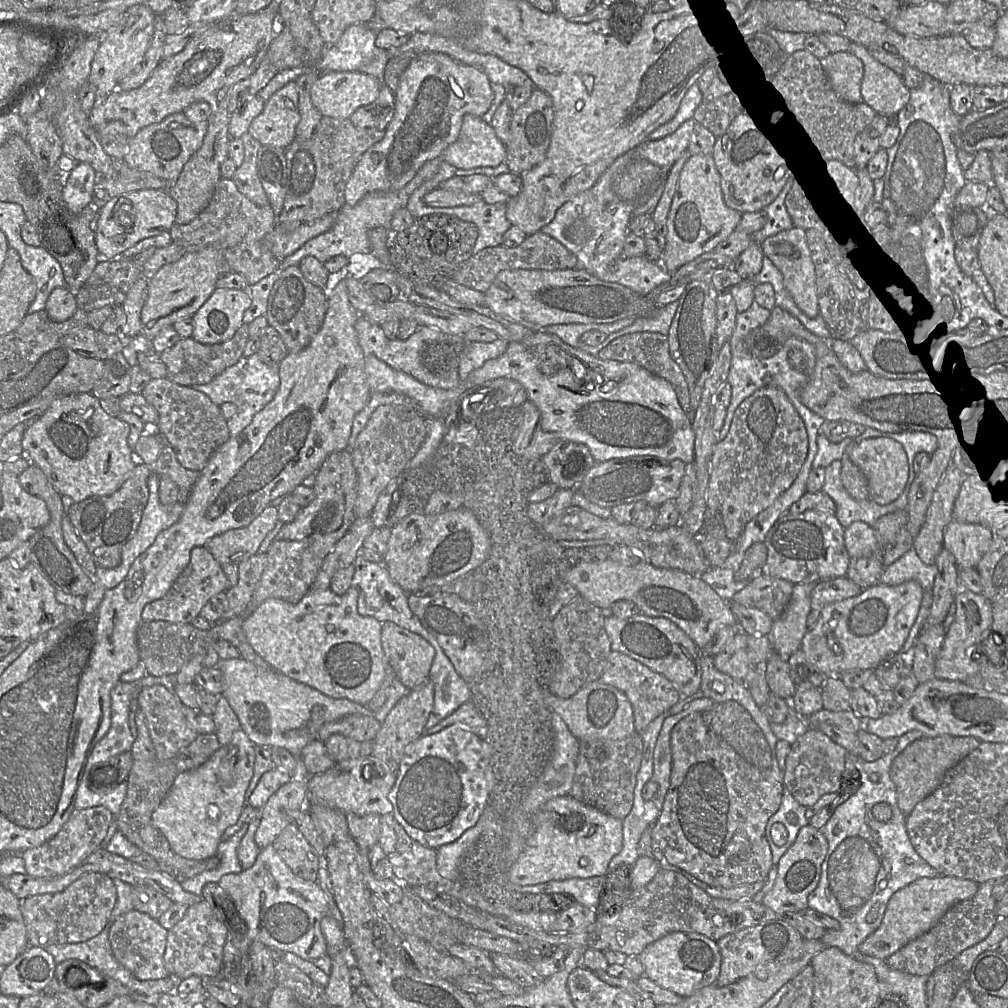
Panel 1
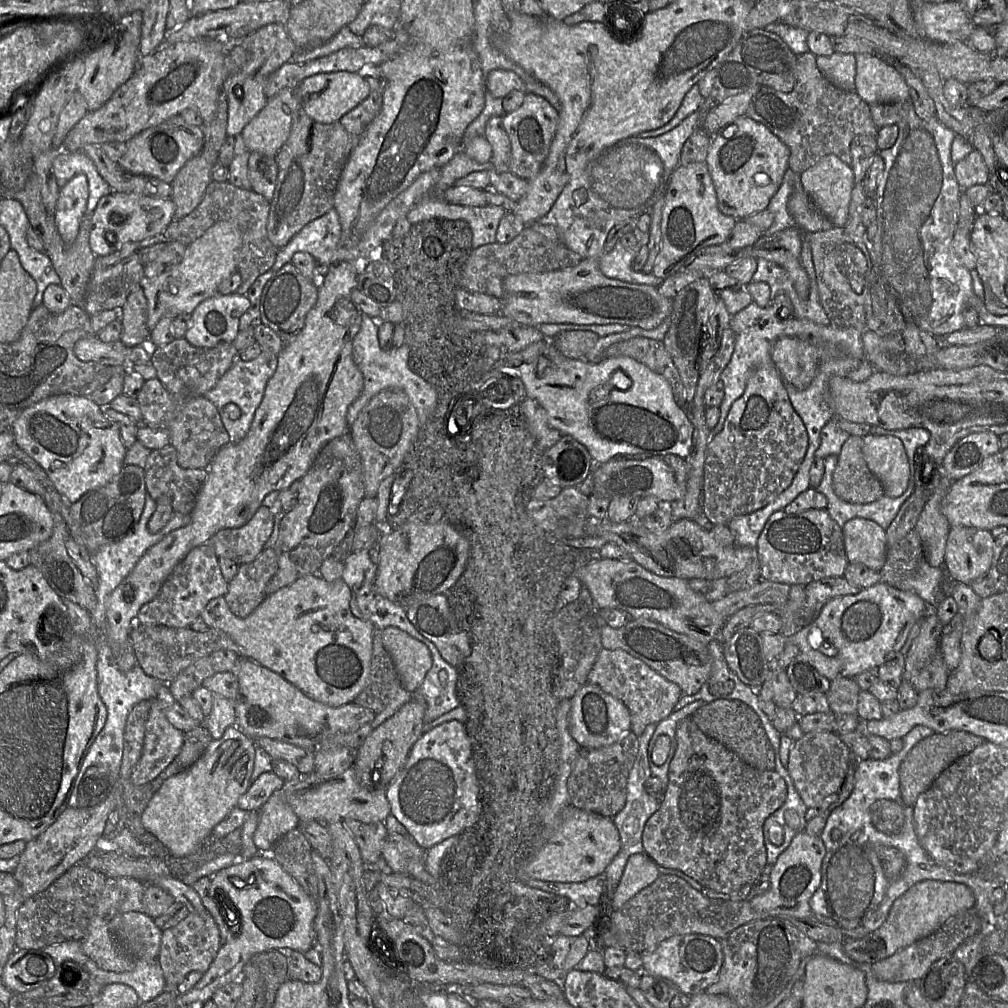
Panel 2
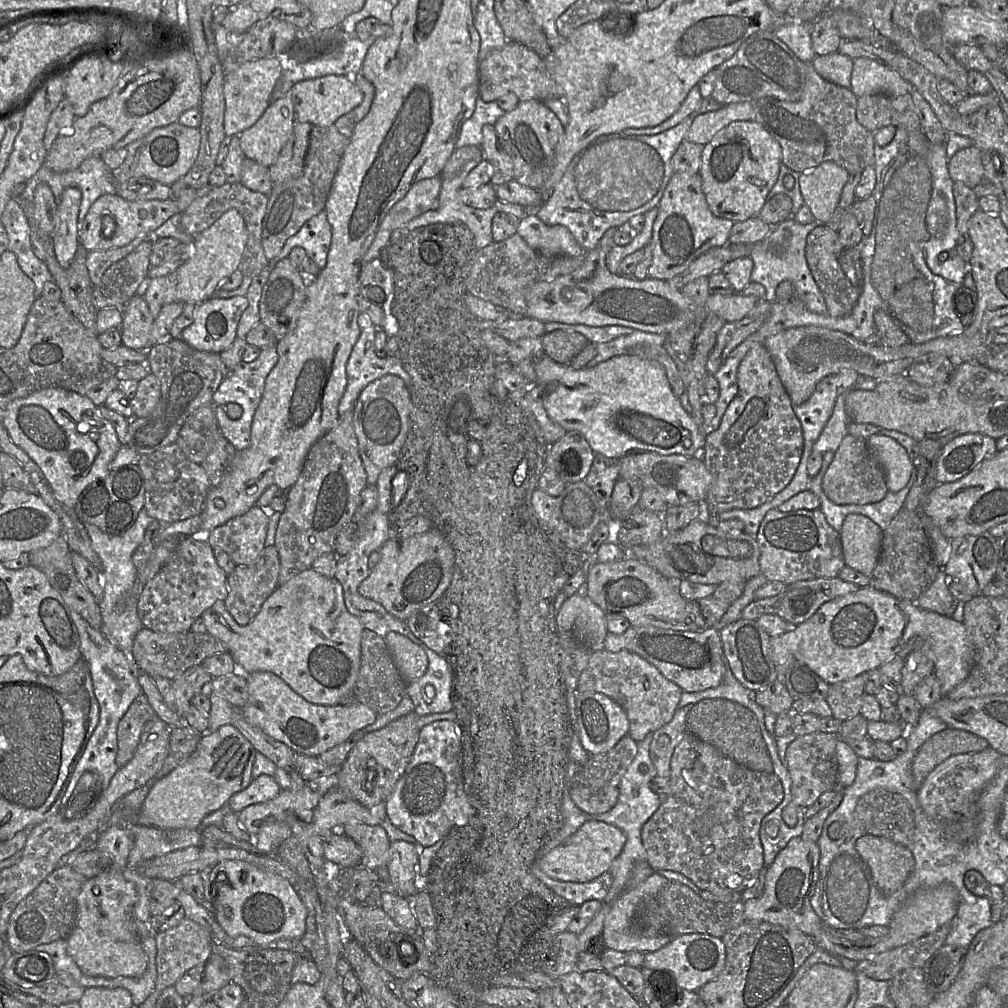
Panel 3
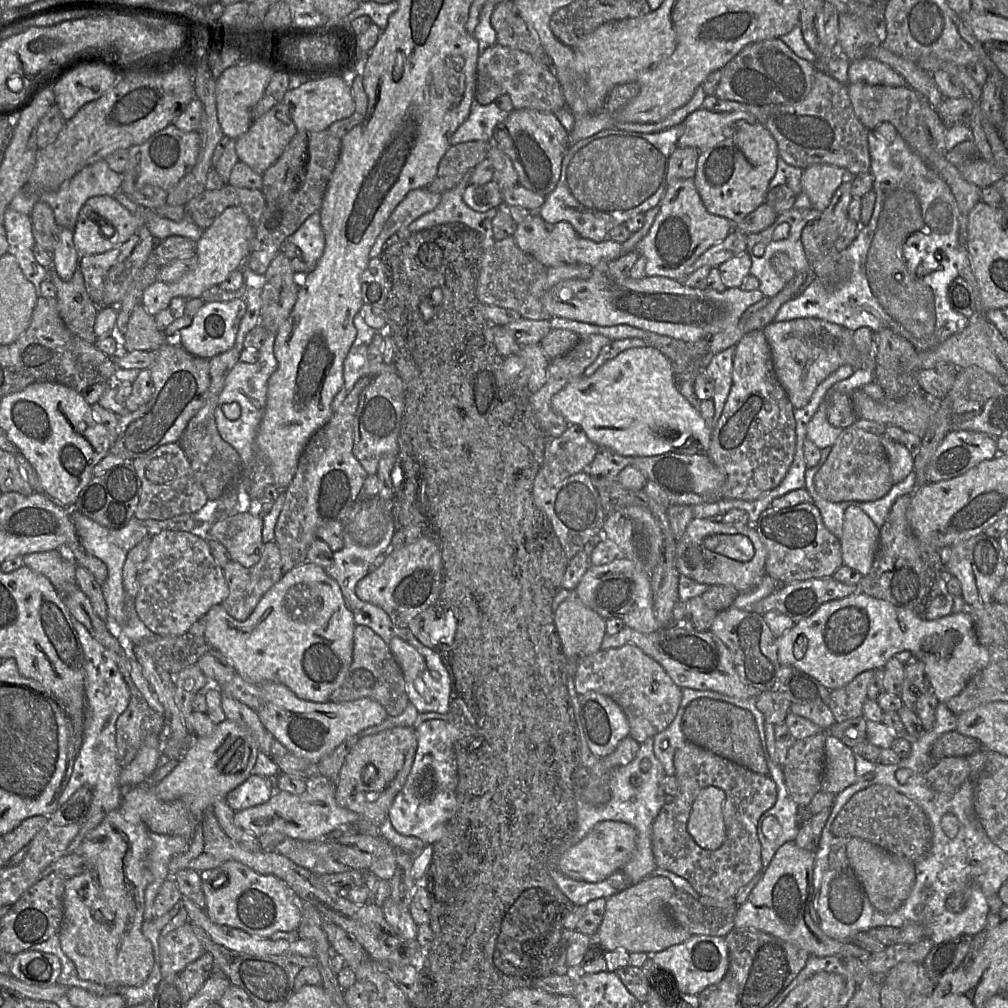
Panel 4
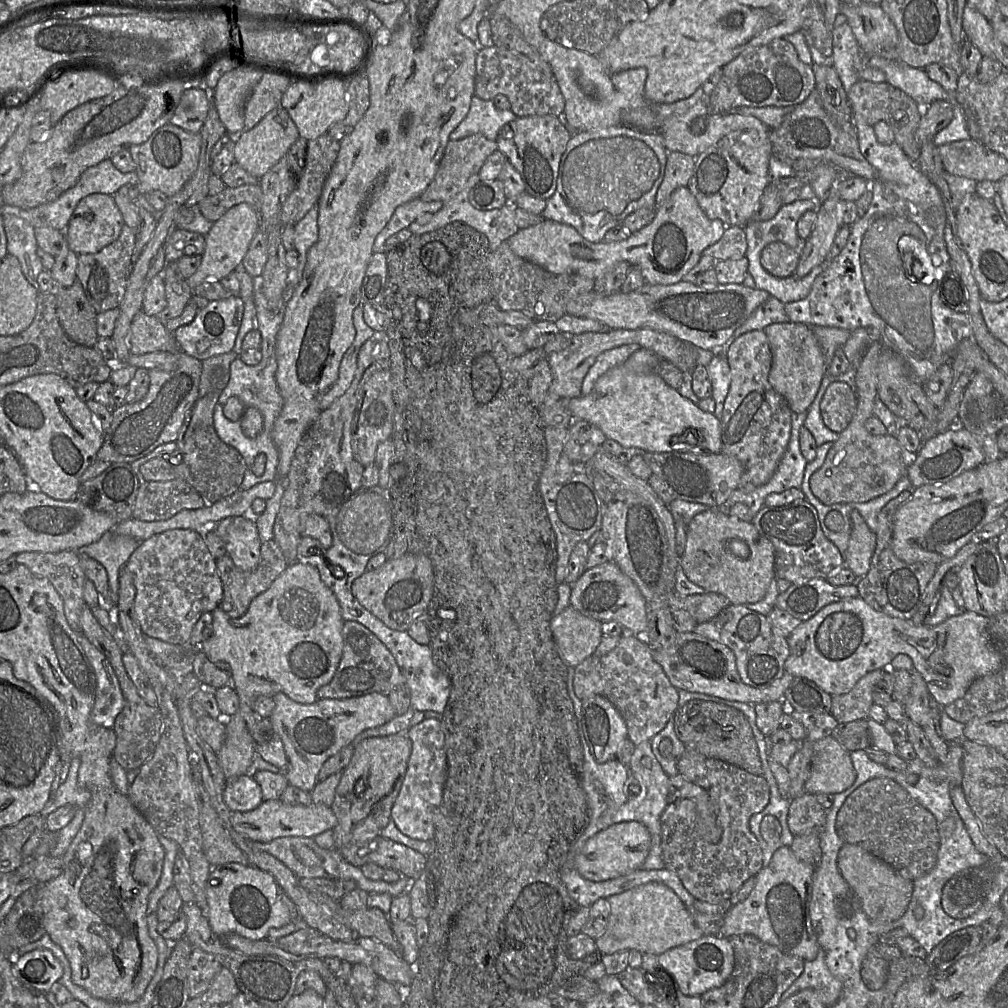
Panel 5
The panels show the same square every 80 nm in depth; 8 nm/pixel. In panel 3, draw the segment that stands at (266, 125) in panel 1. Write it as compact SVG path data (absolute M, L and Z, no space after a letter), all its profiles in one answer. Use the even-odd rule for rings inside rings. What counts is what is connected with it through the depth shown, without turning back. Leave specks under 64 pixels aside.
M289 93L271 101L262 116L240 134L245 157L270 167L290 139L294 122L294 105Z

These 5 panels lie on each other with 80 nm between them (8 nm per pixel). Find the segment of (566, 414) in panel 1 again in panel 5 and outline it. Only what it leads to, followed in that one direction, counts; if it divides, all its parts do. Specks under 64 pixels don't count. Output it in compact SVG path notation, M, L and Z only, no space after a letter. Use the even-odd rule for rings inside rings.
M640 348L621 365L609 369L595 382L591 392L572 398L568 407L573 420L584 420L598 427L608 439L625 448L638 448L644 452L663 453L670 451L721 453L721 422L713 413L702 411L697 404L680 395L657 373L661 358L652 350Z

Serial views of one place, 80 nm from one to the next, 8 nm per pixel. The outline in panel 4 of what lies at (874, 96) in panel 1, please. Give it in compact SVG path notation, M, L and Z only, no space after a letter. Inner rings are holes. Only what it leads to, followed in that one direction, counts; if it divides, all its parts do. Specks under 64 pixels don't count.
M870 56L851 62L848 71L849 83L864 82L871 85L900 87L907 85L905 79L887 64Z

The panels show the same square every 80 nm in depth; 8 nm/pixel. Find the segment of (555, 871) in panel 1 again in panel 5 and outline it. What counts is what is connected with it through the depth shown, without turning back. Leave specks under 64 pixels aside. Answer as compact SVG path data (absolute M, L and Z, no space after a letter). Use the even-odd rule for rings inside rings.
M640 822L613 824L591 837L574 859L574 867L587 880L601 882L640 869L649 853L651 835Z

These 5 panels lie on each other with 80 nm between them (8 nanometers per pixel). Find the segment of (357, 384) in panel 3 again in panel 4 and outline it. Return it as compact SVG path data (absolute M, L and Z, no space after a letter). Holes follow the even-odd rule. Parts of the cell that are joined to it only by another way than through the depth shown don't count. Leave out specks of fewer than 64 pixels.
M360 312L354 317L354 325L357 329L357 335L344 360L344 384L332 401L334 412L340 407L360 378L375 378L384 372L395 372L392 363L375 362L368 357L369 344L378 332L366 324Z

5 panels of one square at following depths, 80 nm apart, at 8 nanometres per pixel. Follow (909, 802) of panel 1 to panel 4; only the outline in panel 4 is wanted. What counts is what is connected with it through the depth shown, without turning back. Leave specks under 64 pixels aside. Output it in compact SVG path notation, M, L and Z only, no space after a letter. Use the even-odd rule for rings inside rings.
M957 730L940 735L930 750L931 767L945 757L969 756L983 749L981 742L973 737L965 736Z

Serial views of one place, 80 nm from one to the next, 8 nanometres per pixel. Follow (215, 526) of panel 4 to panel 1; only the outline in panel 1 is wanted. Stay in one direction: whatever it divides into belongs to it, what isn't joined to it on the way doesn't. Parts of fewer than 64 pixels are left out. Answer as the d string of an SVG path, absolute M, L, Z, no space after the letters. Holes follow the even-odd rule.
M269 505L248 526L216 535L204 546L221 565L238 565L258 553L261 543L277 521L278 509Z

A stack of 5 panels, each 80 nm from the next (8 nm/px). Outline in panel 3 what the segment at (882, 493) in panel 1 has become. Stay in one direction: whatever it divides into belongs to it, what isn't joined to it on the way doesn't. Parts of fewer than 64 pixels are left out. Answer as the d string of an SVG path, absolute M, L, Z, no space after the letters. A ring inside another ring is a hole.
M874 434L866 439L871 454L883 467L888 490L897 492L910 480L913 461L904 446L884 434Z

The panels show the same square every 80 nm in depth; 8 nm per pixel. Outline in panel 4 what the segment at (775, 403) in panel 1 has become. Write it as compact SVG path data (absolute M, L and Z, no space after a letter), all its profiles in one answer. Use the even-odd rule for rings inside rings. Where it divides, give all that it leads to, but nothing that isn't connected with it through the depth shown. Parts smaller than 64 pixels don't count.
M763 330L751 331L735 345L732 368L732 386L722 414L712 428L708 457L725 478L724 500L754 501L776 488L785 478L795 455L796 422L794 408L778 381L772 354Z

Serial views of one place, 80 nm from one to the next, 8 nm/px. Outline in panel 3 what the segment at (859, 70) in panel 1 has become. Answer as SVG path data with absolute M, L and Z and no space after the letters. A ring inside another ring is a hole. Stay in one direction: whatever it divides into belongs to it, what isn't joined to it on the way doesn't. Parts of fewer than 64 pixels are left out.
M837 51L827 55L816 55L812 63L824 79L851 89L853 58Z

